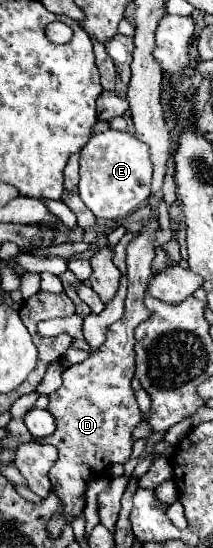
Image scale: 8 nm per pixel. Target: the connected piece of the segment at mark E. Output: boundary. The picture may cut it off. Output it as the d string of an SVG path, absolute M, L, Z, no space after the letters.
M115 129L97 133L81 149L79 169L79 195L83 203L99 219L125 219L131 211L141 207L151 193L153 165L149 159L149 147L133 133L121 133Z

